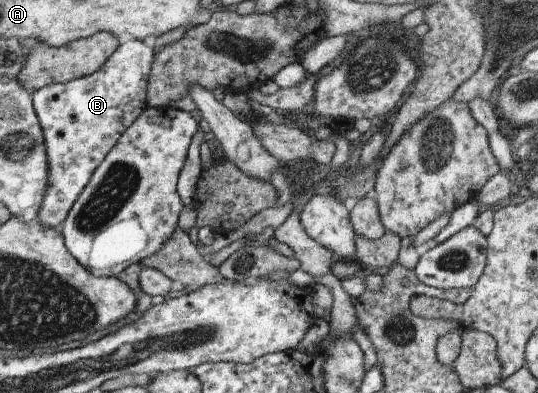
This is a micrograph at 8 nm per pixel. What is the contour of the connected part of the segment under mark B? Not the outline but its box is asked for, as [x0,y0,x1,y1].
[31,39,153,227]

